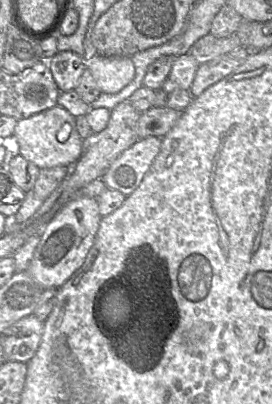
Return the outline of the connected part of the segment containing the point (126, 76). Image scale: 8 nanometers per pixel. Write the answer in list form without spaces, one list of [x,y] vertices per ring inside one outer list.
[[[96,55],[86,61],[86,67],[102,93],[118,93],[135,77],[135,67],[128,56]]]

